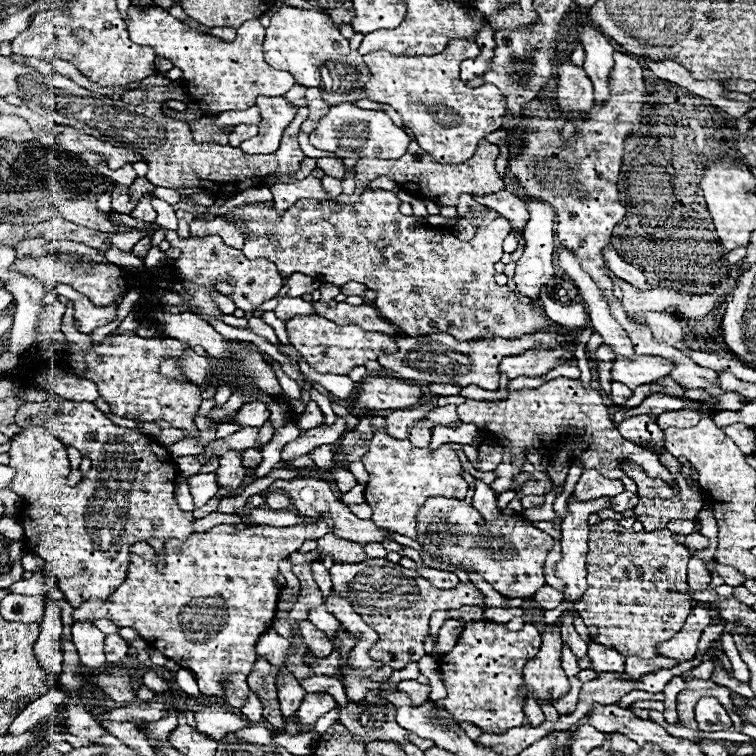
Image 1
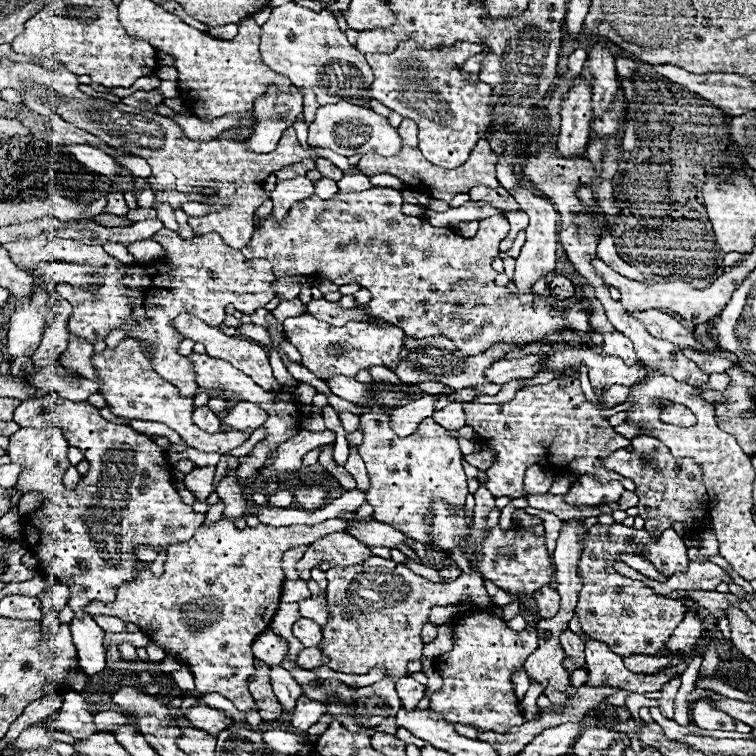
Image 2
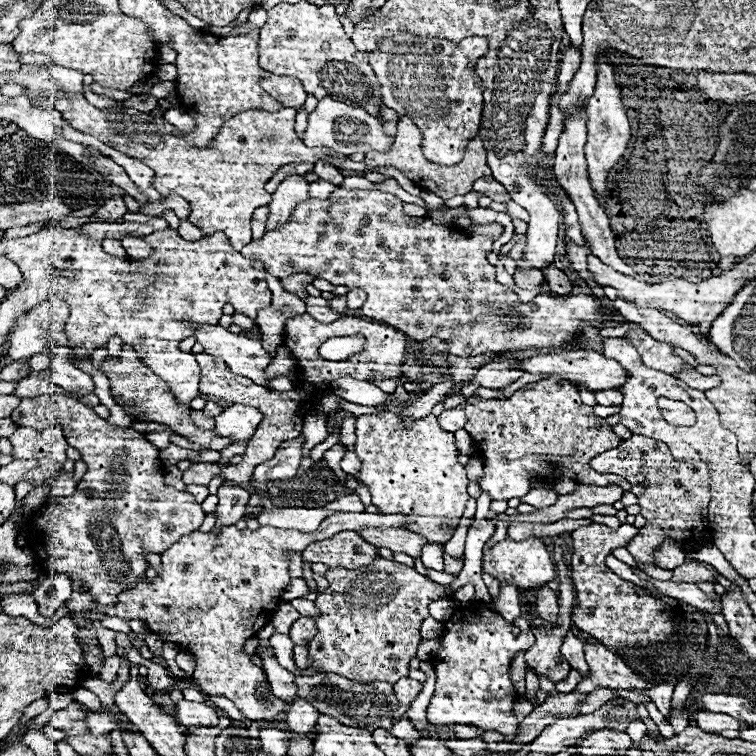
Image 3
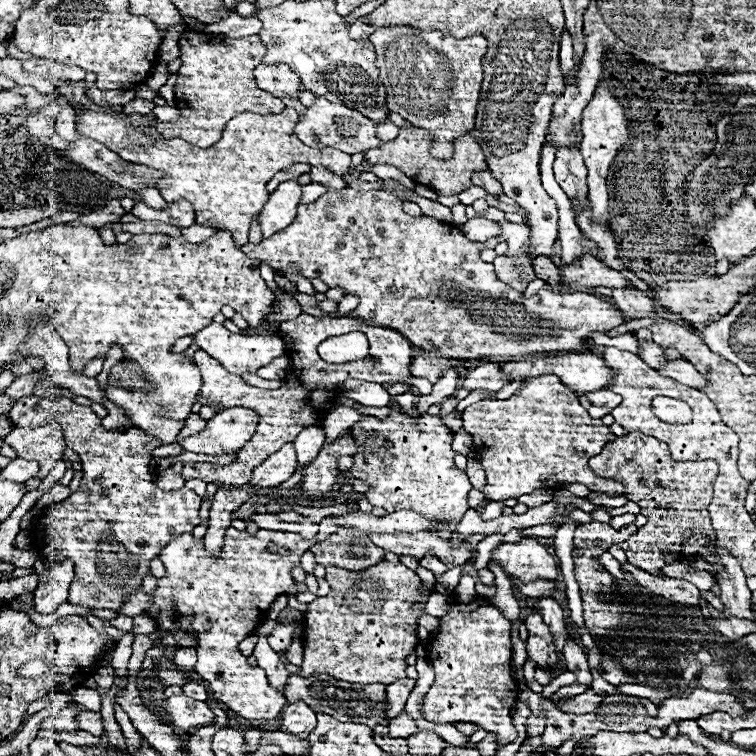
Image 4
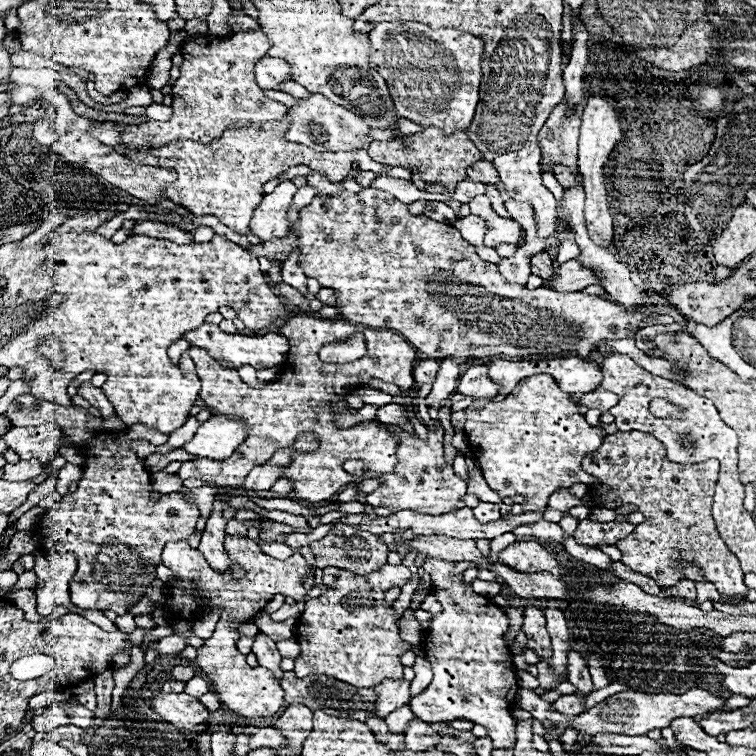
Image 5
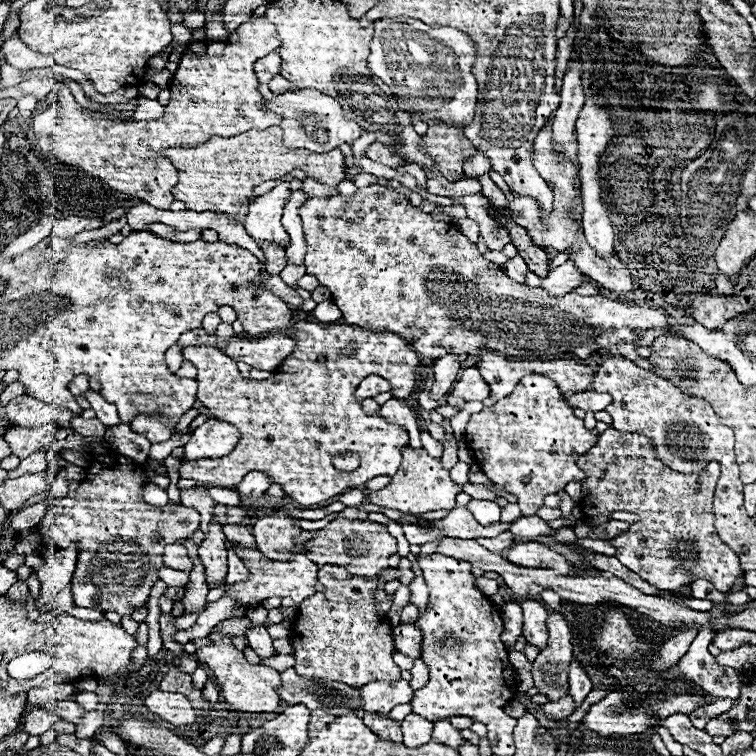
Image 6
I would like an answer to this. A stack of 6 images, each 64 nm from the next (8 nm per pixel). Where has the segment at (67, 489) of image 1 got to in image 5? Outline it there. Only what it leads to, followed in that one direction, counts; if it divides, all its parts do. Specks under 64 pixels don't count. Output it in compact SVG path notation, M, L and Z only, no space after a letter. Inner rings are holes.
M30 394L18 396L8 406L6 416L14 426L2 438L6 440L8 448L12 448L24 460L38 458L44 468L48 468L60 450L62 430L74 448L90 450L80 452L86 456L86 464L78 490L66 494L56 508L46 511L40 526L37 526L37 534L44 537L54 552L72 552L78 558L78 570L70 582L70 602L74 606L82 610L112 610L120 616L126 614L128 606L144 596L144 588L150 584L148 580L156 578L154 570L160 562L160 552L166 542L188 538L196 530L200 516L198 506L184 498L186 492L160 494L160 500L152 500L152 474L144 460L136 458L136 454L130 450L134 440L148 440L150 444L160 446L168 438L140 424L130 426L122 438L114 434L92 434L86 424L94 416L90 416L86 408L62 404L58 408L56 402L44 402ZM56 414L60 416L60 426L50 422L56 420ZM104 556L106 560L96 560Z

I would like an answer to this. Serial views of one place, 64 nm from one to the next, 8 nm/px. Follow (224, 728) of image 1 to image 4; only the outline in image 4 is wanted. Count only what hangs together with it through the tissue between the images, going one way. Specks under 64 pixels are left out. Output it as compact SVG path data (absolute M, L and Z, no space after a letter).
M172 696L164 700L166 714L170 722L178 728L196 728L196 726L208 726L216 720L210 706L200 700L192 700L188 696Z

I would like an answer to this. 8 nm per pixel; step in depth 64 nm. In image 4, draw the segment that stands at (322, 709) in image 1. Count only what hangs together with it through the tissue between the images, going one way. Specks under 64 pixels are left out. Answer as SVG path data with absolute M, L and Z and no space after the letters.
M294 702L288 704L284 710L284 720L282 720L282 732L294 734L298 738L306 738L316 726L316 712L304 704L304 702Z

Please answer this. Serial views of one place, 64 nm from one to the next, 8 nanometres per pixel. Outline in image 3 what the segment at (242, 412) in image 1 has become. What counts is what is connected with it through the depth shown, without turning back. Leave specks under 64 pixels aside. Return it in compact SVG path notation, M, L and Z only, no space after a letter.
M232 404L222 414L216 416L216 434L232 436L234 442L248 440L256 428L260 426L264 414L254 406L246 404Z

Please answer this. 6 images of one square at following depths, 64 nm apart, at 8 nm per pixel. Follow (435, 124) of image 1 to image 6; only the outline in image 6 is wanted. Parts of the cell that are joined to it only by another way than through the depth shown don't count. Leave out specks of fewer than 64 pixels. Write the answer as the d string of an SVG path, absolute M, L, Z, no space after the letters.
M384 18L374 24L368 68L390 86L400 110L418 116L426 124L446 124L464 128L472 122L476 106L476 90L478 90L476 76L472 74L474 62L476 62L476 44L468 34L456 28L430 28L424 22L410 18Z

